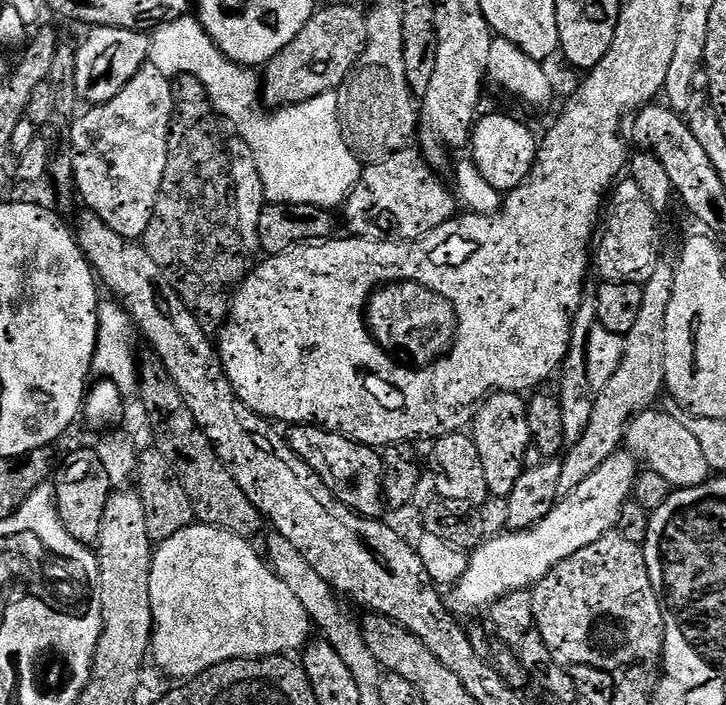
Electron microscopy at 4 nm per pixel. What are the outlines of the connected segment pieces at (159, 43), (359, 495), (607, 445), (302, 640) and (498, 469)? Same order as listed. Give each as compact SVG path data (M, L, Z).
M192 14L161 24L151 33L148 59L169 78L190 74L206 86L206 94L210 94L216 115L227 123L229 120L250 150L254 150L254 162L258 162L265 201L313 204L332 210L335 204L336 207L343 205L348 199L360 180L362 164L344 141L336 92L327 92L279 110L263 110L256 116L260 124L252 124L252 108L262 104L261 77L253 69L235 64L229 56L222 54L199 19Z
M293 424L287 429L289 446L322 478L322 482L335 494L336 500L353 508L359 516L383 517L386 512L384 499L384 458L377 449L359 444L340 432L329 432L317 424Z
M661 262L652 269L650 278L642 285L642 307L638 319L634 321L634 330L624 337L624 353L618 370L610 382L599 385L592 403L590 422L582 430L582 438L571 441L570 447L563 455L561 493L573 492L606 458L621 451L628 434L628 423L640 412L647 412L665 391L666 378L666 324L667 311L670 310L670 298L674 290L674 268L671 263Z
M199 522L193 523L192 527L182 530L178 534L174 534L174 538L166 538L155 549L152 557L152 569L150 570L150 606L152 607L152 626L154 629L154 660L156 656L157 662L170 675L177 676L177 681L180 682L202 674L207 668L213 668L227 660L246 660L261 656L283 656L299 653L314 636L312 619L306 614L302 602L290 590L290 586L286 586L286 582L282 582L282 578L276 576L275 571L269 567L265 557L257 549L242 538L238 538L233 532L228 532L225 528L212 528L208 524Z
M493 392L476 410L470 425L472 441L478 446L482 470L486 473L489 497L506 498L524 473L524 459L532 448L528 405L519 392Z

